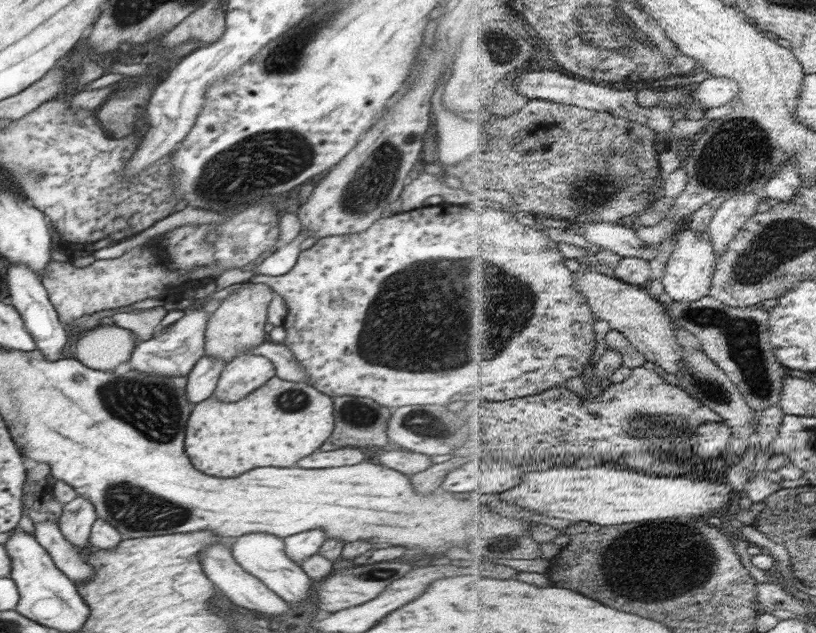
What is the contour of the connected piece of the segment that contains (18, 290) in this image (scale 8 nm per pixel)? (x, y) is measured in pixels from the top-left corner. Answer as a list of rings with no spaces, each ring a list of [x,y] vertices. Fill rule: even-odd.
[[[12,263],[8,268],[8,291],[10,304],[20,313],[26,330],[32,335],[37,349],[42,352],[46,360],[60,360],[60,350],[68,342],[68,326],[64,324],[52,306],[49,294],[37,272],[27,264]]]

